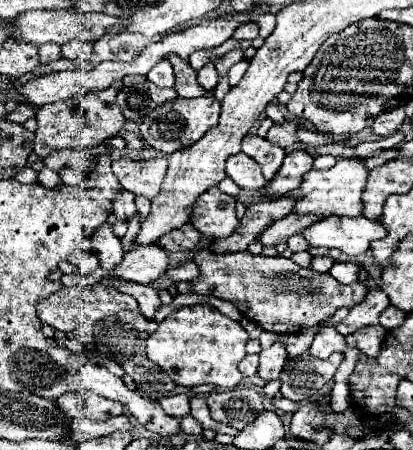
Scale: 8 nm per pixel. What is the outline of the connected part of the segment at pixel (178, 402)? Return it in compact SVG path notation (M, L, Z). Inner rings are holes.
M172 395L160 399L162 409L172 417L184 417L190 413L190 397L188 395Z

